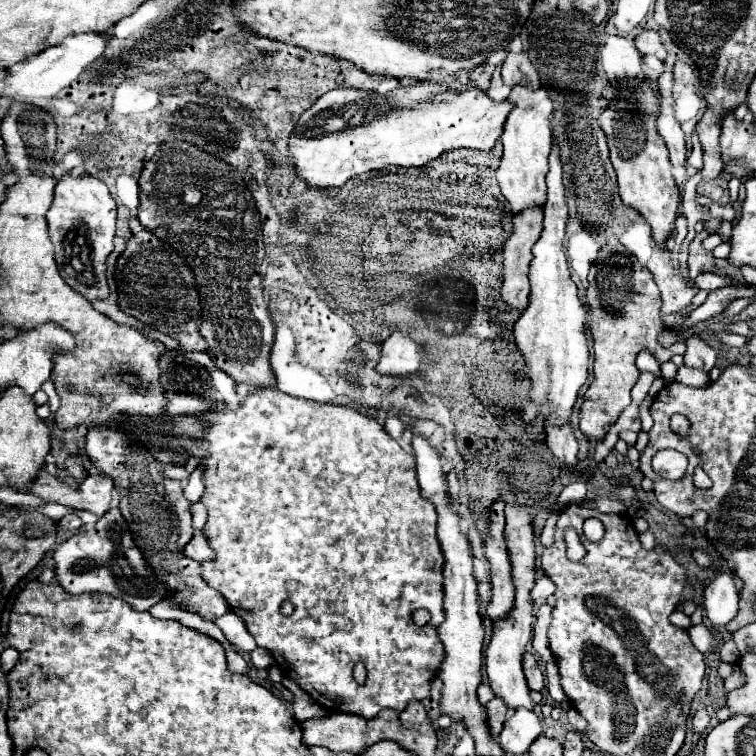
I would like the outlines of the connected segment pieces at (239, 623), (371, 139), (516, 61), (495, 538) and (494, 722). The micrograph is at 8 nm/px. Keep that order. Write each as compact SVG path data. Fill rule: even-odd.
M226 613L226 615L222 615L220 619L216 619L214 623L224 631L226 639L228 639L232 645L236 645L240 651L250 653L250 651L256 649L256 641L254 641L252 635L246 631L244 621L242 621L238 615Z
M456 79L450 83L420 81L406 87L398 87L392 93L376 95L360 89L334 89L322 95L310 109L306 109L290 139L288 149L294 161L296 175L310 187L340 187L350 177L362 175L372 169L384 169L390 165L398 167L422 167L444 151L458 147L472 147L490 151L504 131L504 121L510 115L512 105L508 101L492 101L484 91L474 85L458 85Z
M510 53L508 59L502 65L502 81L508 87L514 85L526 85L530 89L540 87L538 71L532 67L526 53Z
M498 497L490 505L490 537L484 541L484 555L490 563L492 573L492 597L486 613L492 621L506 615L514 605L514 581L512 581L512 565L506 549L504 537L504 499Z
M494 697L486 705L486 711L488 711L488 727L490 727L490 733L492 733L492 737L498 737L498 733L502 731L504 721L508 717L508 707L506 707L506 703L502 703L502 699Z

